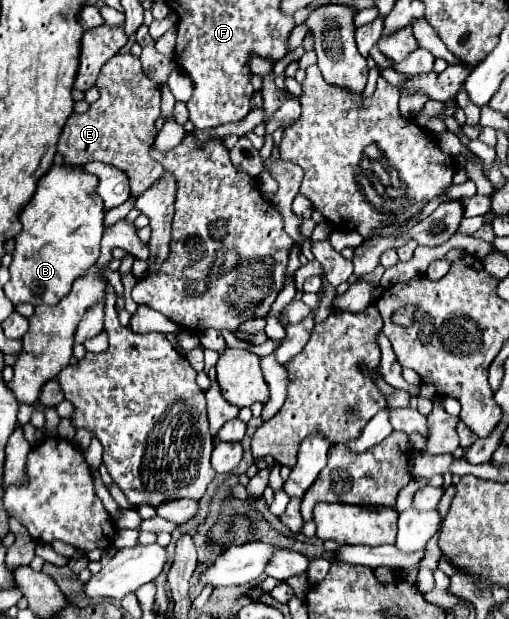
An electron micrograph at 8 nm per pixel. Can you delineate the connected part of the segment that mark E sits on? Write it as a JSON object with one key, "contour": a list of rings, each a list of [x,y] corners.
{"contour":[[[118,52],[102,66],[96,88],[100,98],[90,104],[90,110],[84,114],[72,112],[64,124],[58,154],[68,166],[102,162],[122,170],[130,180],[130,194],[140,196],[164,174],[162,164],[148,156],[148,148],[156,138],[154,122],[160,116],[160,86],[144,74],[138,56]]]}

